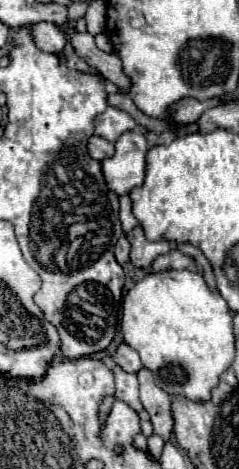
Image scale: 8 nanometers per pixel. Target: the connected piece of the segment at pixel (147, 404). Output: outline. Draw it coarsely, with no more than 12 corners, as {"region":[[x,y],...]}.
{"region":[[150,370],[138,372],[140,402],[154,434],[168,442],[172,400],[154,384]]}

